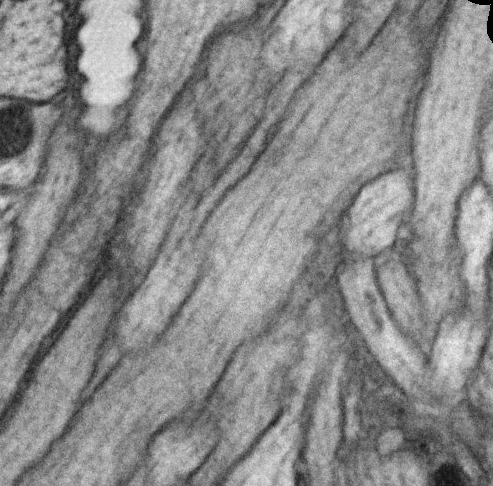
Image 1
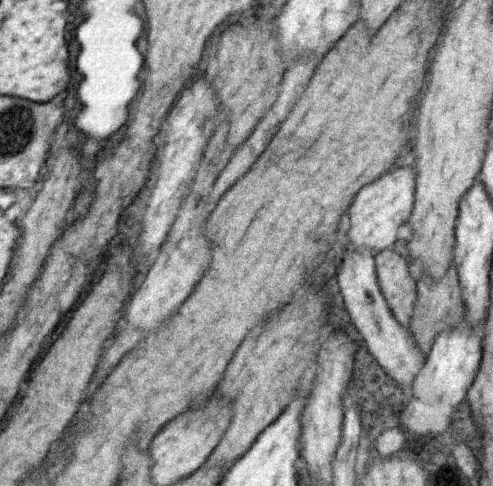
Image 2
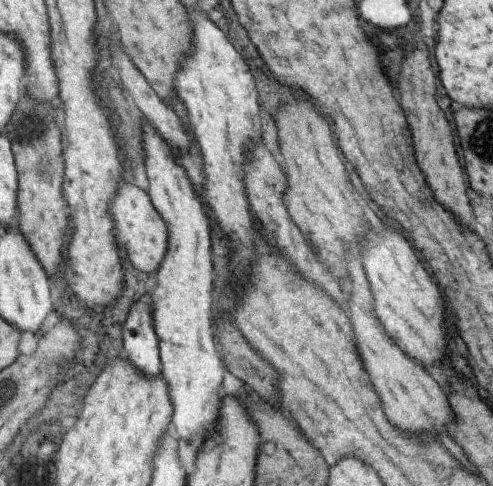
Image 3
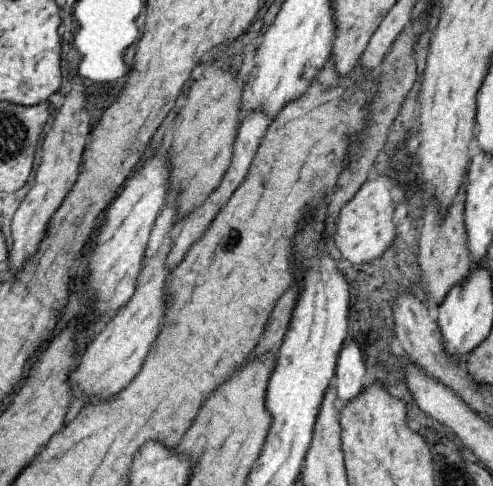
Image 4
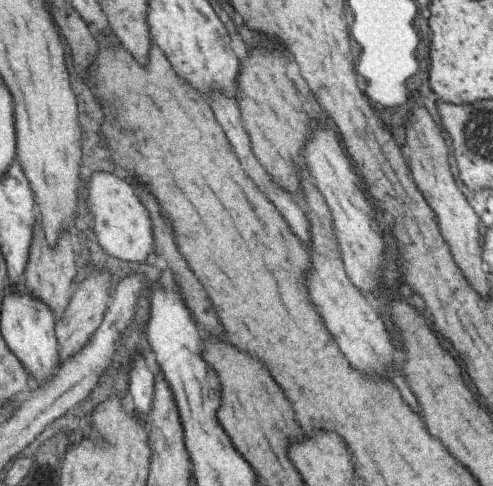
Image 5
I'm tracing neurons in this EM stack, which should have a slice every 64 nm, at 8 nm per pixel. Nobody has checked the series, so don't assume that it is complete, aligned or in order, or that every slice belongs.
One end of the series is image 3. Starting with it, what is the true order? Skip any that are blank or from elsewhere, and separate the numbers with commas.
3, 4, 5, 1, 2

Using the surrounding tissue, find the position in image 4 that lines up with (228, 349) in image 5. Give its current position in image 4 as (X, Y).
(264, 349)

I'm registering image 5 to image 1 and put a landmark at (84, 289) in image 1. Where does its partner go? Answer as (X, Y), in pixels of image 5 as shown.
(408, 289)

